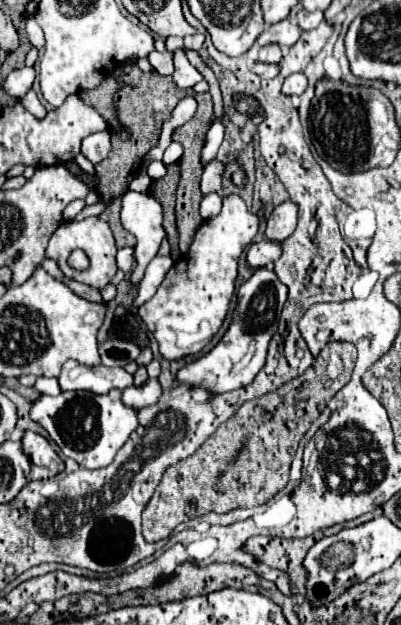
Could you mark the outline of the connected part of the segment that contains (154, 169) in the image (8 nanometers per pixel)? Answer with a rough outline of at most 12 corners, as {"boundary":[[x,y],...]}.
{"boundary":[[161,161],[147,165],[147,175],[155,181],[167,175]]}

